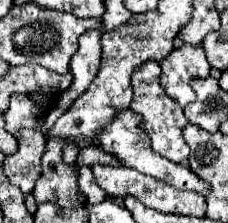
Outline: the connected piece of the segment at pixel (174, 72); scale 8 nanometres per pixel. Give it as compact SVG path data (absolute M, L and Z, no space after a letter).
M178 44L162 62L162 88L170 98L174 98L182 108L192 104L196 94L190 88L192 78L210 76L210 64L204 56L202 44L186 46Z

